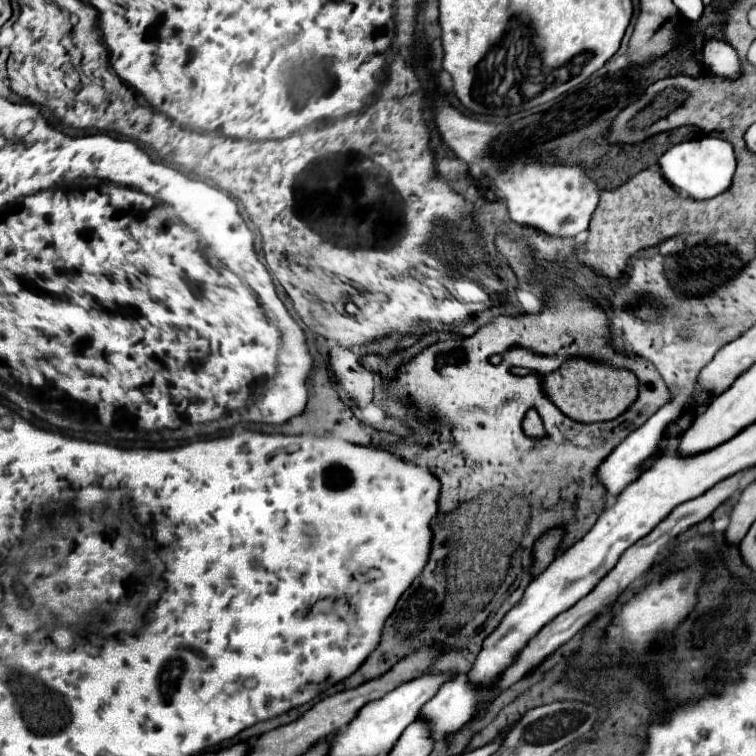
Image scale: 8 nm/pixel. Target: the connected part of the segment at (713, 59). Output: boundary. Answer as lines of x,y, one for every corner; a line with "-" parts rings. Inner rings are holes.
708,43
706,45
706,69
718,77
736,81
742,73
738,53
728,43

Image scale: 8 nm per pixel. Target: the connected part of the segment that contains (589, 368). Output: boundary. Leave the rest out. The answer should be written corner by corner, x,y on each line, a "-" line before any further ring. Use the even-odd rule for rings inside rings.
568,359
556,373
544,377
542,385
554,405
558,405
570,419
580,423
610,421
626,411
626,407
634,403
634,397
638,397
638,379
634,379
634,373
600,365
590,359

